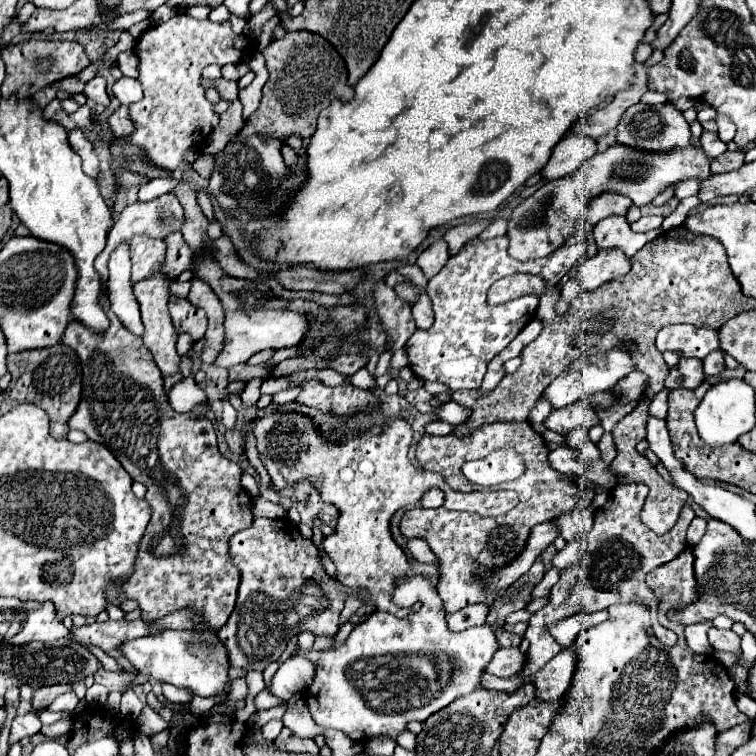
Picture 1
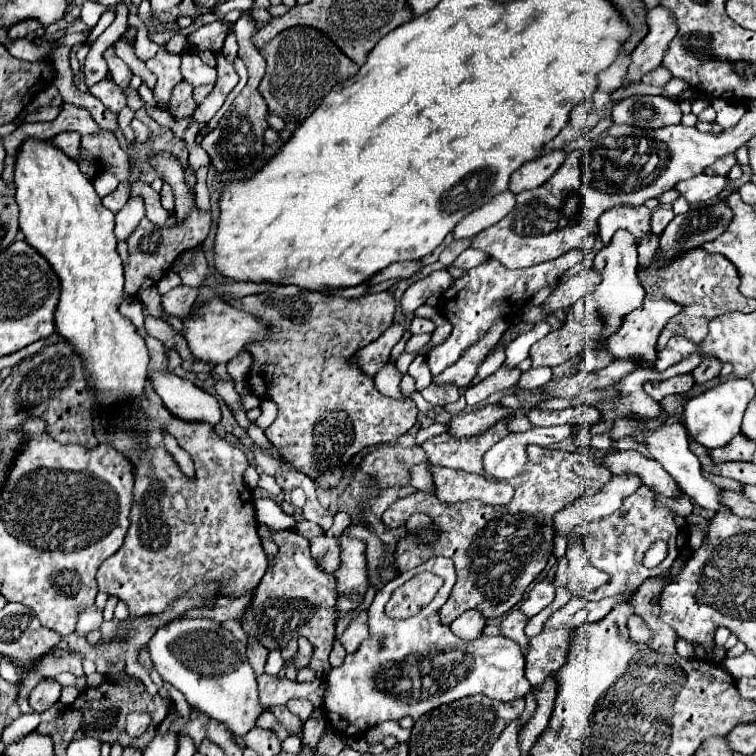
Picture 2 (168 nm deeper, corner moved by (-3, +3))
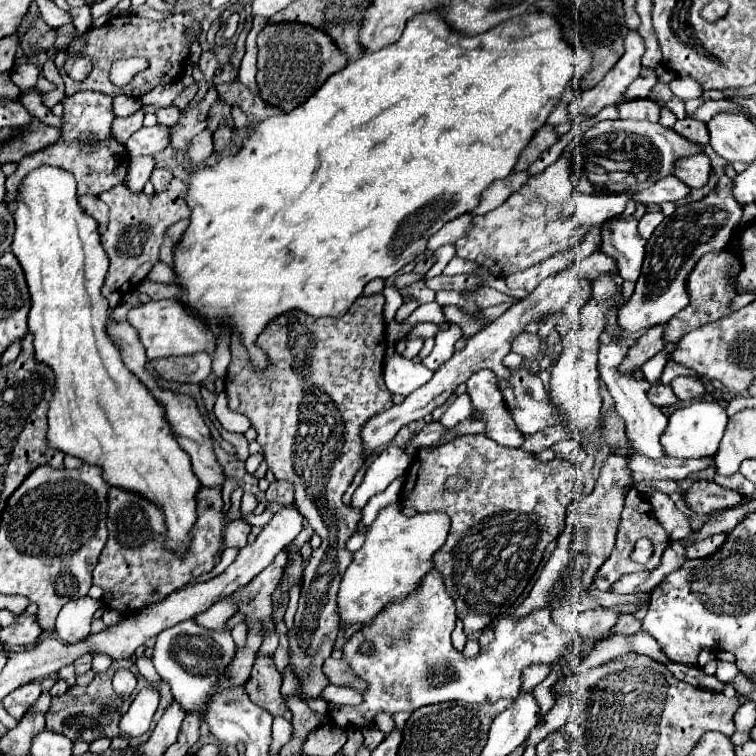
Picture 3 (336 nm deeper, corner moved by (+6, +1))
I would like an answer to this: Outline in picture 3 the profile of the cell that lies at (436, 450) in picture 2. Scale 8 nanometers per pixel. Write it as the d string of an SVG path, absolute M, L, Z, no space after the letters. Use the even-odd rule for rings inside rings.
M458 435L450 443L418 449L418 457L406 473L400 503L404 507L414 507L418 513L440 511L452 519L448 539L434 555L434 567L442 573L446 591L456 603L456 615L462 619L464 633L470 637L512 609L540 565L546 545L564 529L568 505L582 495L584 473L568 459L552 459L542 463L534 453L500 447L486 435ZM448 475L464 475L468 485L460 491L449 491L444 487L444 479Z

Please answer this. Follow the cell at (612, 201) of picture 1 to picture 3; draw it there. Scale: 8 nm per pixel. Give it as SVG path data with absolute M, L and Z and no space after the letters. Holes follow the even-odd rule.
M612 219L602 225L600 251L612 257L622 279L636 281L644 261L646 241L638 233L638 219Z

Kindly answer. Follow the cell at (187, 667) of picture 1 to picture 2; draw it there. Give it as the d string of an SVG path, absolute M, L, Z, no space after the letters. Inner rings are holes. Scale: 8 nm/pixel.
M177 619L161 627L147 645L161 679L179 689L187 703L223 723L235 737L243 737L263 713L257 693L257 675L247 661L245 645L213 619Z

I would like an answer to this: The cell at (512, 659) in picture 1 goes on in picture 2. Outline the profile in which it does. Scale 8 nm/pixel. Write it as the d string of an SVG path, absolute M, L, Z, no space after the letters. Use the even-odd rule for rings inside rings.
M555 627L543 629L539 635L531 639L529 653L525 655L525 675L533 689L541 687L549 673L561 669L561 665L565 663L565 653L569 651L569 637L573 637L573 633L575 629Z

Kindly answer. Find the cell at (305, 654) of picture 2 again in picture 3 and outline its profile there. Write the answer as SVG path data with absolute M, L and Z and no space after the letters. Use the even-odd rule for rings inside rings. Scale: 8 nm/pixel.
M272 657L256 661L252 667L252 675L246 681L246 689L252 695L252 701L256 705L266 709L274 717L280 715L280 717L290 719L292 713L284 705L284 699L280 695L280 685L282 685L282 675L276 671Z

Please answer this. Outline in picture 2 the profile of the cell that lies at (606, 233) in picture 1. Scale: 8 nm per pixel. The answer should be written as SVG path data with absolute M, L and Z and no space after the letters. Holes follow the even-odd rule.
M623 229L617 231L613 235L611 243L597 253L595 271L601 275L601 283L597 285L597 289L593 291L593 295L589 297L589 301L601 313L603 327L597 333L595 345L583 349L585 361L587 361L583 365L583 371L589 371L589 373L595 373L595 371L599 371L599 369L603 369L603 367L607 367L611 363L609 361L609 353L605 353L605 349L601 349L605 337L611 337L621 327L623 317L643 303L645 289L641 287L641 281L637 279L637 243L635 243L635 237L629 231L623 231Z

